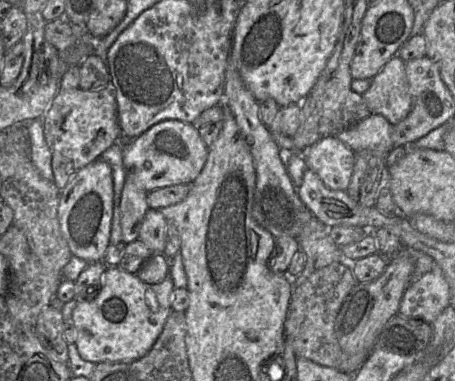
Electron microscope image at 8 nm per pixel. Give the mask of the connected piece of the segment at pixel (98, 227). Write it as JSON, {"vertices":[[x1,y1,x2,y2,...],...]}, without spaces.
{"vertices":[[97,159,78,169,66,187,61,190,58,219,61,232,72,255,88,263,103,261,110,244,113,216,113,175,111,166]]}

